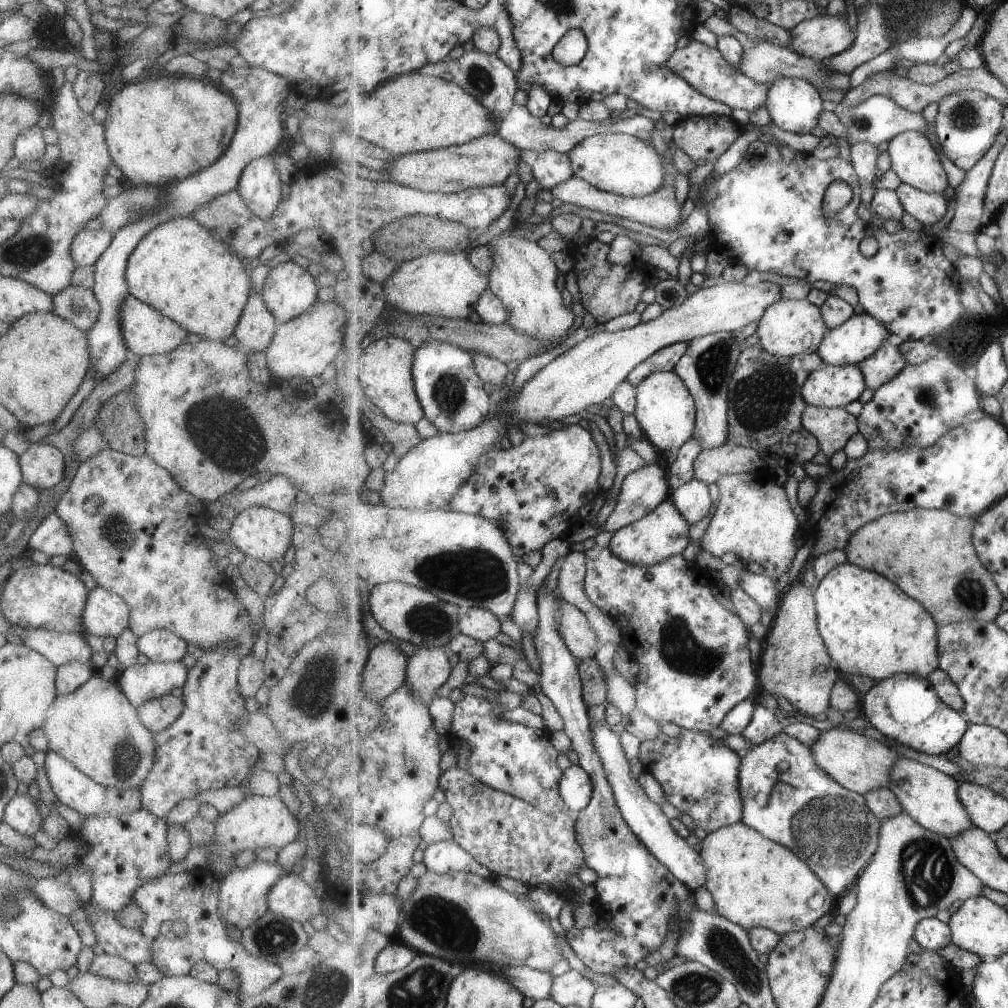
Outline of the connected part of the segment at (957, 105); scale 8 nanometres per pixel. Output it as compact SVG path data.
M977 89L951 93L940 101L934 122L936 134L942 152L960 169L970 171L992 149L1006 124L1003 105L999 99Z

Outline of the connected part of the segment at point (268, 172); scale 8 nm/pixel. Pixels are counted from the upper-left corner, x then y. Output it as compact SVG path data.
M273 155L254 158L241 171L238 193L257 218L271 218L281 198L281 180L273 161Z

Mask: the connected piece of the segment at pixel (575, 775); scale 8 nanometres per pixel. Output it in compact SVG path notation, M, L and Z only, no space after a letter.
M572 764L564 771L560 791L572 811L583 810L592 801L594 793L594 784L588 770L580 764Z

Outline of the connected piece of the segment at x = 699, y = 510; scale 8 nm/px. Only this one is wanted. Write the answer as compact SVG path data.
M697 478L673 490L671 499L691 526L703 520L713 506L708 484Z

